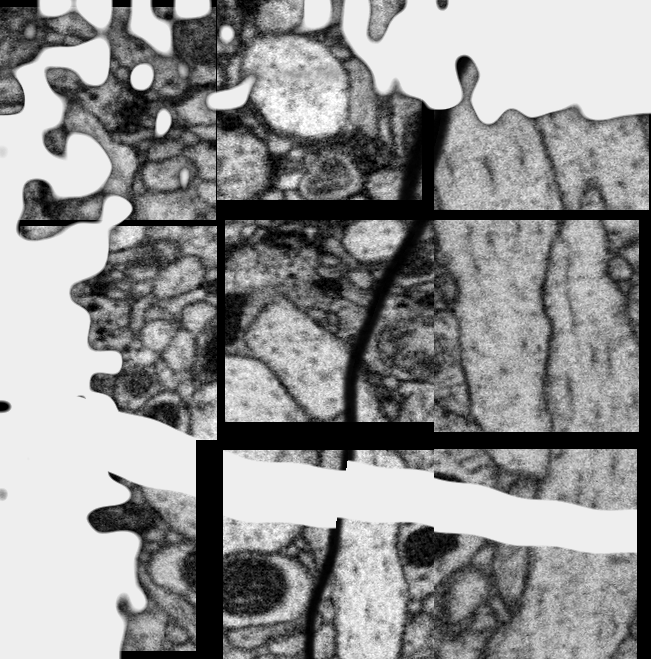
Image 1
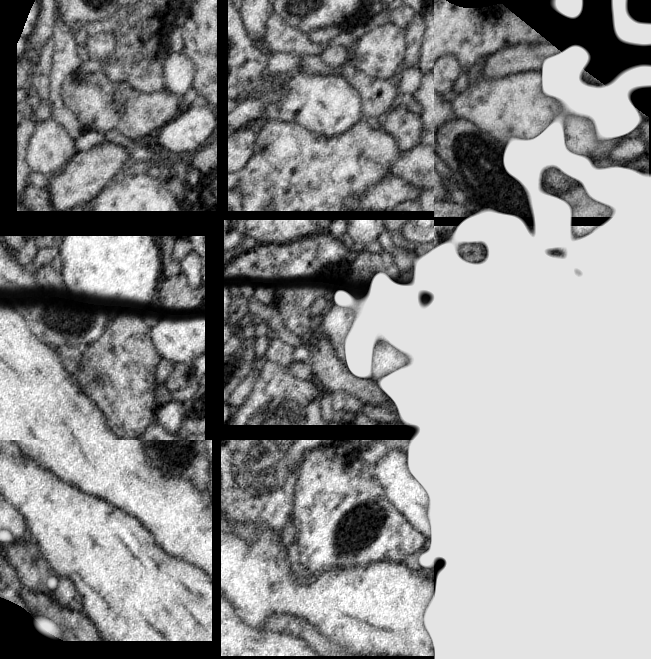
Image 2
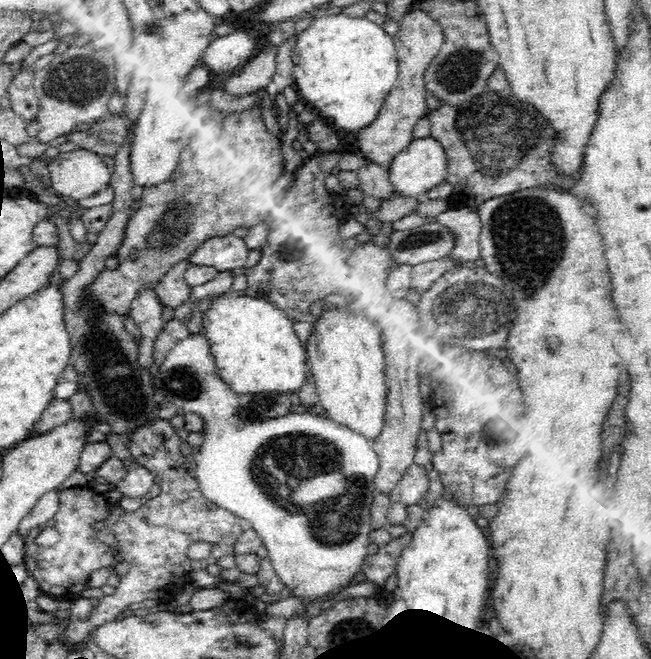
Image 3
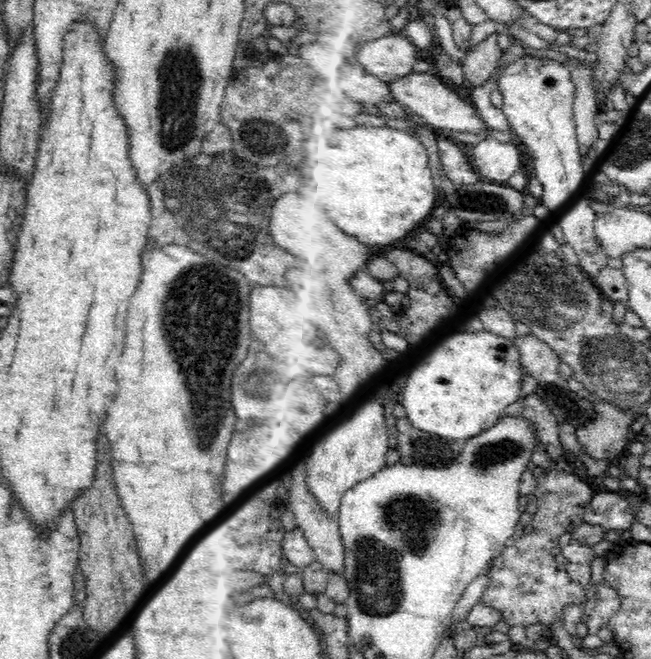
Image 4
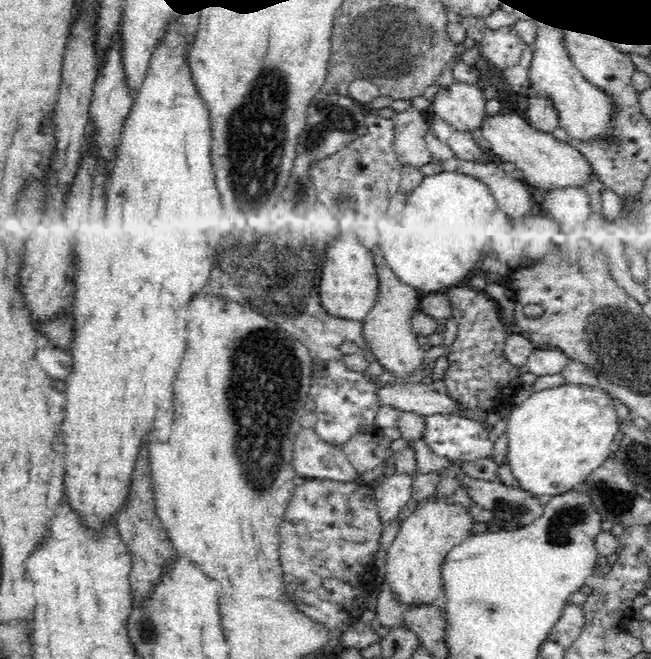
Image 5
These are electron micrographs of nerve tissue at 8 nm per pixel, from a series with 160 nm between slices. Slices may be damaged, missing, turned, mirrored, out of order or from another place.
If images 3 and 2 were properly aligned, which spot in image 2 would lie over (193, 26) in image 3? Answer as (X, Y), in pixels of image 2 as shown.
(201, 83)

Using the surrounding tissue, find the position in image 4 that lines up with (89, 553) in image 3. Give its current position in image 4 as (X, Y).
(631, 616)

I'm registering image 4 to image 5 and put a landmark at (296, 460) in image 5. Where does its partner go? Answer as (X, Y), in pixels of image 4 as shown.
(244, 397)

